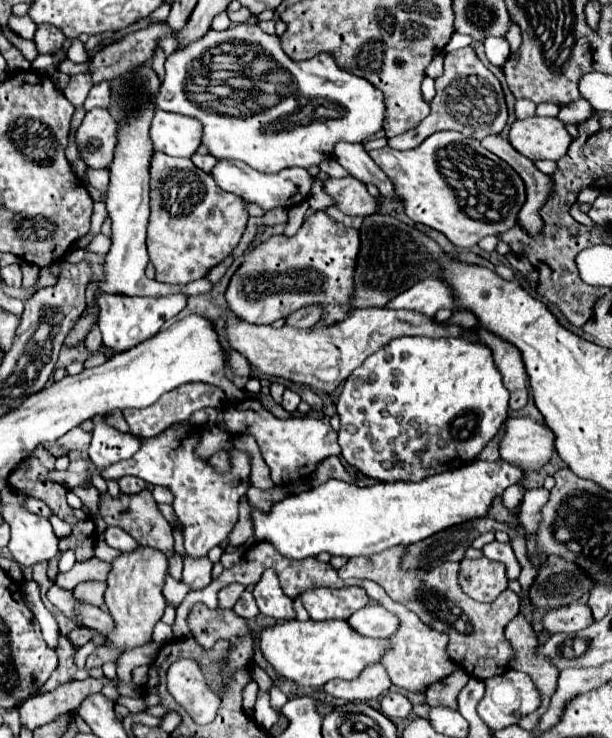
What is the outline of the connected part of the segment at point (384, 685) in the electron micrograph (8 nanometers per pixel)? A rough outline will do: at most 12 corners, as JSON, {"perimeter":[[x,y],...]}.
{"perimeter":[[381,664],[355,680],[327,682],[323,690],[347,702],[369,702],[389,690]]}

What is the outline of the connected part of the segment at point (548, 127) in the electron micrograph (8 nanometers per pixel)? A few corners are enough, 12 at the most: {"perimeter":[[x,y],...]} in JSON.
{"perimeter":[[557,118],[511,124],[509,142],[531,160],[559,160],[571,136]]}

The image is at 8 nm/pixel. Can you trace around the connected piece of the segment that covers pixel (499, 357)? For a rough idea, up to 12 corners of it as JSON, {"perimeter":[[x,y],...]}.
{"perimeter":[[479,328],[511,392],[509,408],[527,404],[527,372],[519,350]]}

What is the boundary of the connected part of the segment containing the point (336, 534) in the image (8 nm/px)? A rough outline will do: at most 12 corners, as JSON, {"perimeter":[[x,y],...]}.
{"perimeter":[[477,460],[419,482],[331,478],[253,508],[285,558],[371,556],[469,518],[523,478]]}

